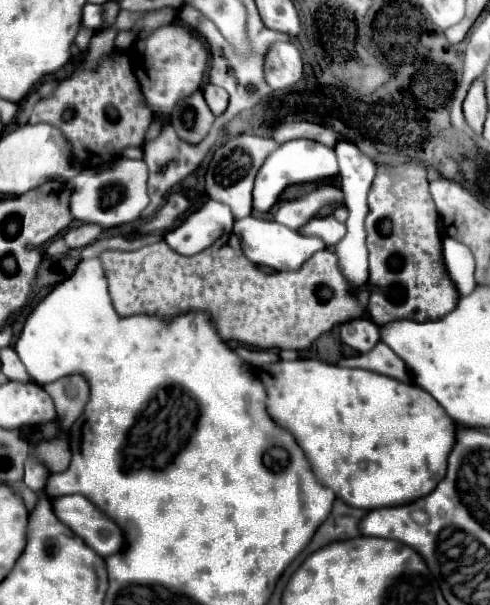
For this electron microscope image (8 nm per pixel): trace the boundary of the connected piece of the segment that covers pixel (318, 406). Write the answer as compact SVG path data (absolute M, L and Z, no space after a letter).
M301 358L295 362L281 360L277 374L259 370L259 378L267 384L267 408L271 418L295 436L315 476L349 506L375 510L409 504L429 494L445 476L447 456L455 444L455 422L447 416L443 406L417 384L405 384L371 370L341 368L339 361L333 365Z

